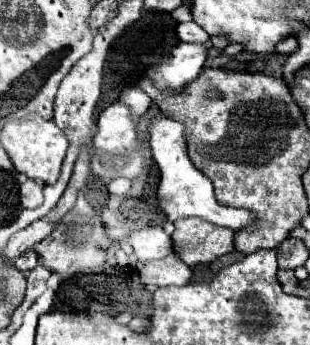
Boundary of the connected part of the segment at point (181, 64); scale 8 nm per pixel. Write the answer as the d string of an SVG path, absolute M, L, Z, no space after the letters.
M180 43L172 51L170 61L152 69L150 77L160 89L180 89L186 83L190 83L196 77L196 73L202 71L206 57L208 45Z

